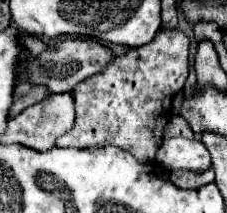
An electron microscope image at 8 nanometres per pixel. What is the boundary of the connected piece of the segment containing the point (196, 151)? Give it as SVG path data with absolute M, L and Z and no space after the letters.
M171 137L165 139L157 151L157 163L169 171L177 169L199 169L207 171L211 167L211 155L199 139Z

